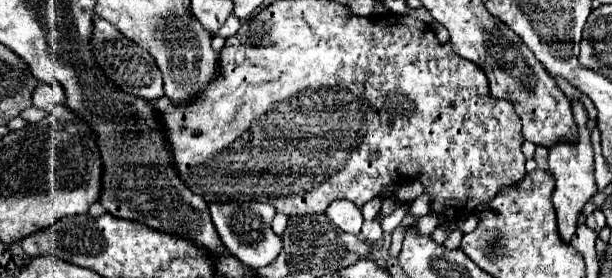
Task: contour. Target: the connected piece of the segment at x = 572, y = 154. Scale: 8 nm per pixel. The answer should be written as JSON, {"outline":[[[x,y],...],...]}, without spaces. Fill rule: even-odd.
{"outline":[[[572,102],[572,112],[574,120],[578,124],[578,142],[568,144],[568,142],[558,142],[554,148],[550,148],[550,174],[554,176],[554,192],[552,192],[552,204],[556,208],[556,220],[558,220],[558,232],[560,238],[570,244],[570,238],[576,232],[578,226],[578,216],[582,214],[582,206],[592,198],[596,192],[596,180],[594,180],[594,156],[592,156],[592,144],[590,144],[590,132],[586,128],[588,116],[582,106],[582,102]]]}

